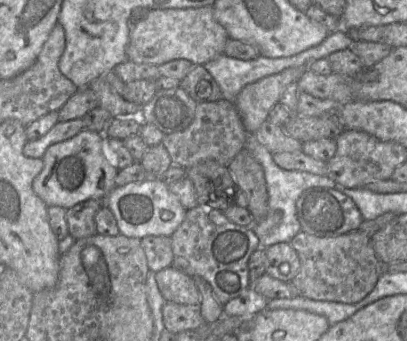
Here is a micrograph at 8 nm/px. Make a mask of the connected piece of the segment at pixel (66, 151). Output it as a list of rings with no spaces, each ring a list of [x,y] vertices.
[[[83,129],[74,137],[49,146],[43,156],[44,167],[33,180],[34,192],[48,206],[69,209],[89,199],[106,199],[116,187],[118,168],[105,150],[104,133]]]

